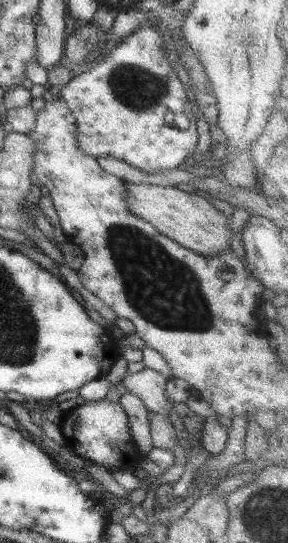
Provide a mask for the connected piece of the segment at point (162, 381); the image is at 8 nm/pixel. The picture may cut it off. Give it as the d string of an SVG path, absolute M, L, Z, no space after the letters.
M151 368L127 374L121 381L126 389L143 401L148 411L170 416L170 401L165 388L168 379Z

